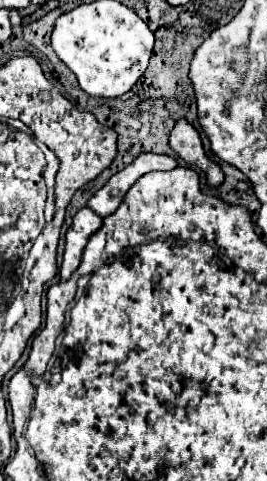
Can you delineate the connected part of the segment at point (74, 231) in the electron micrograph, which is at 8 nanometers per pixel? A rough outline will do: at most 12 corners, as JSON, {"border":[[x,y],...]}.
{"border":[[90,208],[76,212],[66,232],[60,278],[66,282],[78,268],[90,236],[102,218]]}

